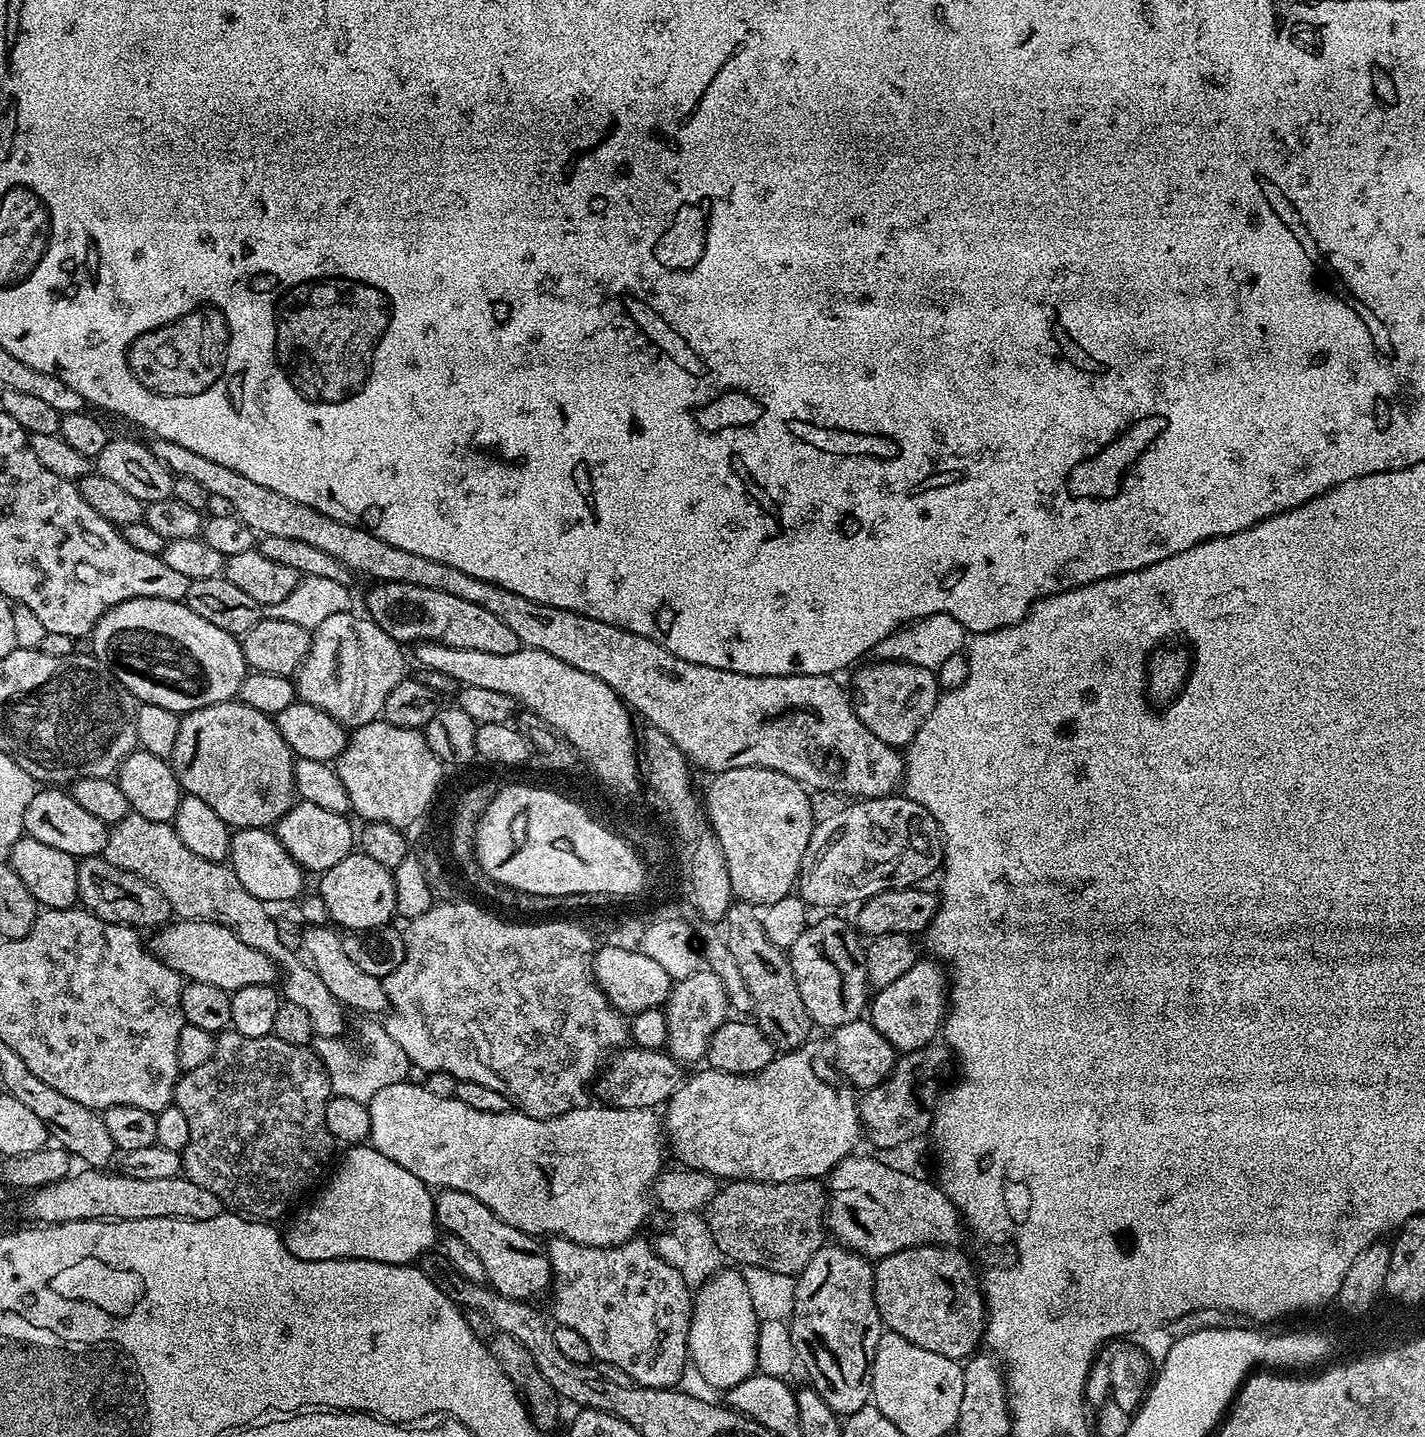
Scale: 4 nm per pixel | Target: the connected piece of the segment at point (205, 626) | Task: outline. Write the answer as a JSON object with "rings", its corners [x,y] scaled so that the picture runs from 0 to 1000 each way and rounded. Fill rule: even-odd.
{"rings":[[[87,418],[72,427],[72,430],[66,436],[63,447],[64,456],[79,468],[93,486],[102,490],[116,491],[116,494],[124,497],[135,495],[164,486],[171,477],[171,472],[175,467],[171,460],[169,446],[154,436],[145,433],[145,430],[136,427],[136,424],[133,424],[131,420],[126,418]]]}

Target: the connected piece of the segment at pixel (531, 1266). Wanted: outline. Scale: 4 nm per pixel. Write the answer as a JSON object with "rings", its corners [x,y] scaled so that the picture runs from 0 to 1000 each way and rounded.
{"rings":[[[308,827],[305,832],[305,842],[307,852],[314,859],[324,862],[324,864],[327,864],[327,867],[335,873],[335,878],[338,878],[338,884],[341,884],[342,887],[342,893],[347,899],[351,899],[355,903],[373,906],[377,904],[375,902],[381,899],[382,901],[385,898],[387,882],[377,861],[352,850],[343,841],[338,839],[335,834],[324,828]]]}

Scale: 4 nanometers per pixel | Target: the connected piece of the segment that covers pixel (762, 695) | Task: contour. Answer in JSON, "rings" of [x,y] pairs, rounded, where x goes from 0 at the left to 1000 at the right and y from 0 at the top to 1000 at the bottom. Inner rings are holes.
{"rings":[[[107,305],[105,311],[107,315],[119,326],[121,332],[136,333],[136,335],[142,335],[142,341],[145,341],[147,345],[153,344],[155,347],[159,347],[164,358],[173,363],[173,366],[175,366],[177,370],[182,373],[206,374],[209,377],[215,377],[240,391],[240,394],[243,394],[245,398],[253,398],[254,400],[259,401],[259,404],[261,405],[273,404],[285,405],[288,408],[299,408],[302,411],[310,411],[310,413],[319,413],[319,416],[324,416],[327,419],[333,419],[333,422],[344,424],[347,430],[355,433],[355,436],[361,438],[367,450],[389,455],[389,458],[397,461],[397,463],[403,463],[403,466],[417,469],[417,472],[425,475],[425,477],[430,479],[447,499],[453,498],[457,506],[465,508],[465,511],[467,511],[467,514],[470,514],[470,516],[473,516],[473,519],[479,522],[484,532],[489,535],[495,534],[497,539],[516,534],[542,534],[557,541],[568,550],[587,548],[588,550],[593,551],[595,555],[604,557],[625,554],[632,548],[635,527],[628,520],[615,514],[605,504],[599,493],[596,482],[589,479],[589,476],[587,474],[589,473],[586,470],[527,470],[512,466],[504,466],[501,463],[493,463],[490,461],[481,461],[481,458],[476,458],[476,455],[467,452],[467,450],[456,444],[451,444],[451,441],[445,441],[442,438],[420,433],[420,430],[411,430],[408,427],[394,424],[392,422],[372,419],[372,416],[366,416],[366,413],[352,411],[352,408],[345,406],[338,402],[333,402],[333,399],[324,399],[324,397],[319,397],[319,394],[296,388],[296,386],[288,386],[288,383],[279,383],[279,380],[274,380],[274,377],[268,377],[268,374],[262,374],[262,372],[257,369],[249,367],[243,363],[237,363],[218,352],[206,349],[206,347],[200,347],[193,341],[187,341],[187,338],[175,335],[175,333],[167,330],[167,327],[161,327],[142,316],[136,316],[136,313],[125,310],[125,308]],[[578,523],[584,523],[585,527],[587,528],[584,532],[584,537],[578,532]]]}

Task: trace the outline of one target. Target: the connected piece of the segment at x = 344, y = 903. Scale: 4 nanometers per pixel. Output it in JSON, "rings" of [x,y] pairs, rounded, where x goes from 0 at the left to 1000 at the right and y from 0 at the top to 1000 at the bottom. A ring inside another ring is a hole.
{"rings":[[[248,592],[245,596],[240,597],[240,600],[237,600],[237,603],[232,603],[232,605],[227,607],[224,612],[223,623],[228,628],[229,640],[234,644],[239,643],[240,645],[244,646],[241,647],[248,649],[258,649],[259,646],[268,646],[276,642],[275,639],[279,637],[277,611],[273,602],[269,601],[266,598],[263,598],[254,592]]]}

